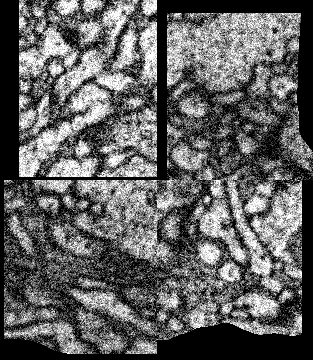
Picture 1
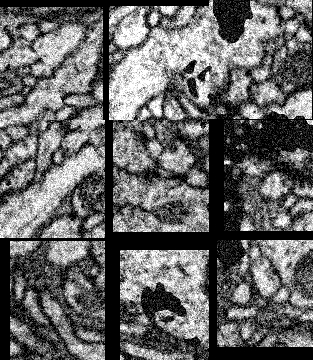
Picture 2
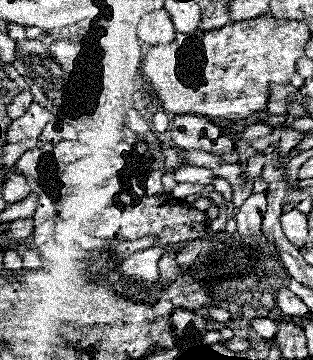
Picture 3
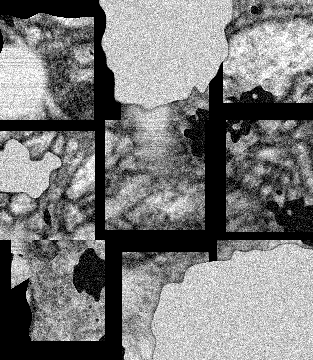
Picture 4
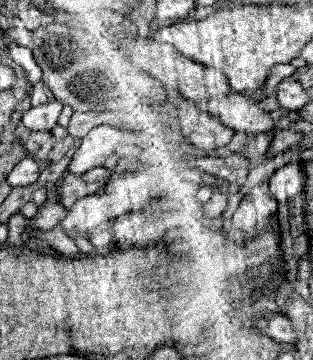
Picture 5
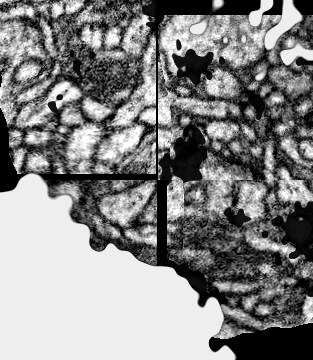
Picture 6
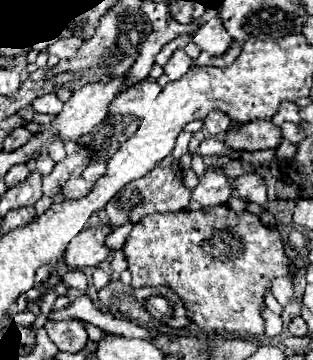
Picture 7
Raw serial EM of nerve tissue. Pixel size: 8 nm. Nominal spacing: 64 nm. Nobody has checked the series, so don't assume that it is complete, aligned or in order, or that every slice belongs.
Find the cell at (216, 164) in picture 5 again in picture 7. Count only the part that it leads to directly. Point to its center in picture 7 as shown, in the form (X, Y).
(214, 190)

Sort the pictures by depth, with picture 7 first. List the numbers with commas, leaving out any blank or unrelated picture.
7, 2, 1, 6, 3, 4, 5

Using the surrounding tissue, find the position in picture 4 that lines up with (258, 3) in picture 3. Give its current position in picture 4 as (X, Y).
(283, 1)

